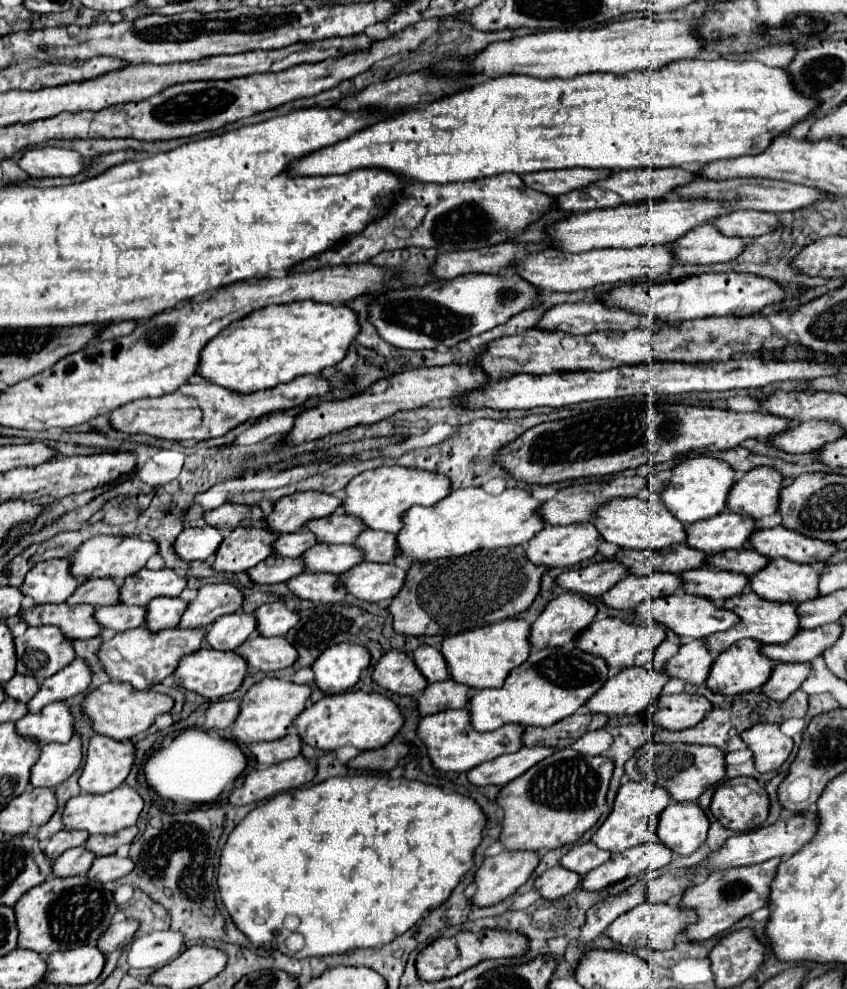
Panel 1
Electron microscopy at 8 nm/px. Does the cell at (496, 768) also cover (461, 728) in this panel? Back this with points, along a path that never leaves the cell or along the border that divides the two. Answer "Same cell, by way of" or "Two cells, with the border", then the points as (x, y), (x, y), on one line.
Two cells, with the border (466, 774), (473, 767), (485, 761), (496, 759), (501, 755), (515, 753), (522, 746)

